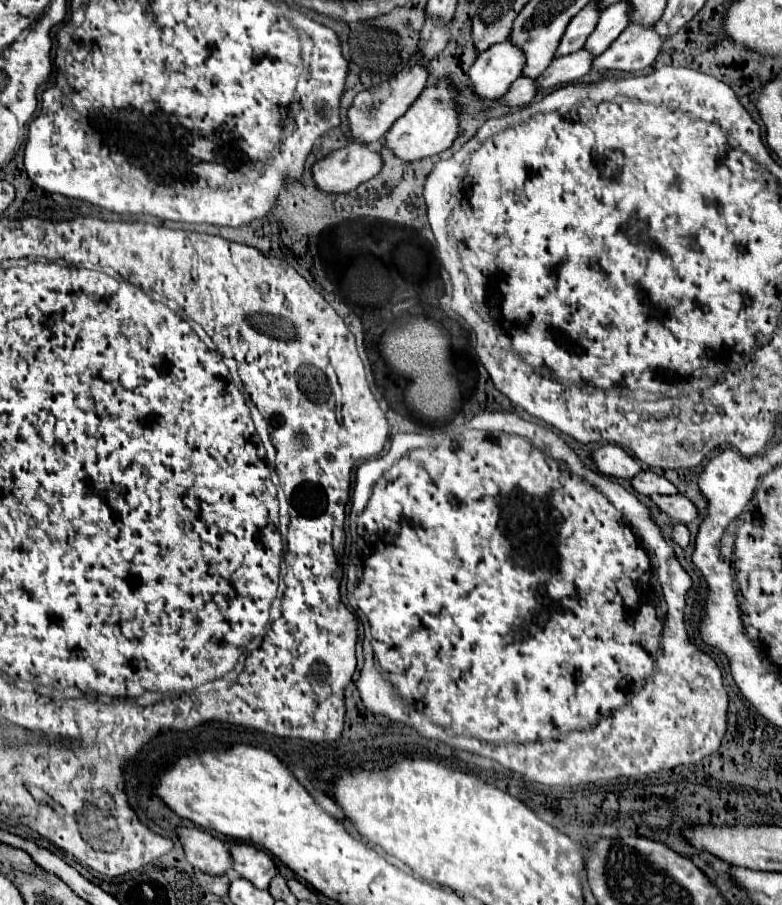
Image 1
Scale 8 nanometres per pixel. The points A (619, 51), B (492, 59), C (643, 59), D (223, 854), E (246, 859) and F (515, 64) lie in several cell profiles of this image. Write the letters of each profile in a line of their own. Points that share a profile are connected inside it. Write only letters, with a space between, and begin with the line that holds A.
A C
B F
D
E

